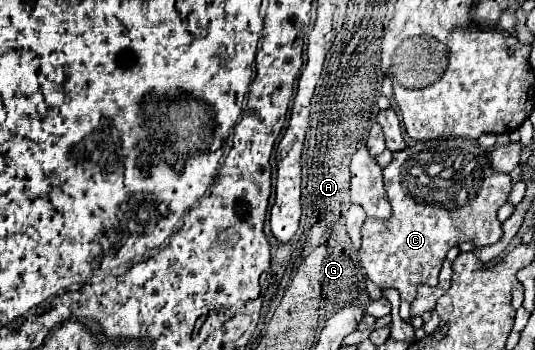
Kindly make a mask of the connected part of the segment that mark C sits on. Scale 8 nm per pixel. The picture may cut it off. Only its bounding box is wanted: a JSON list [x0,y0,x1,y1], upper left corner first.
[361,139,511,301]

